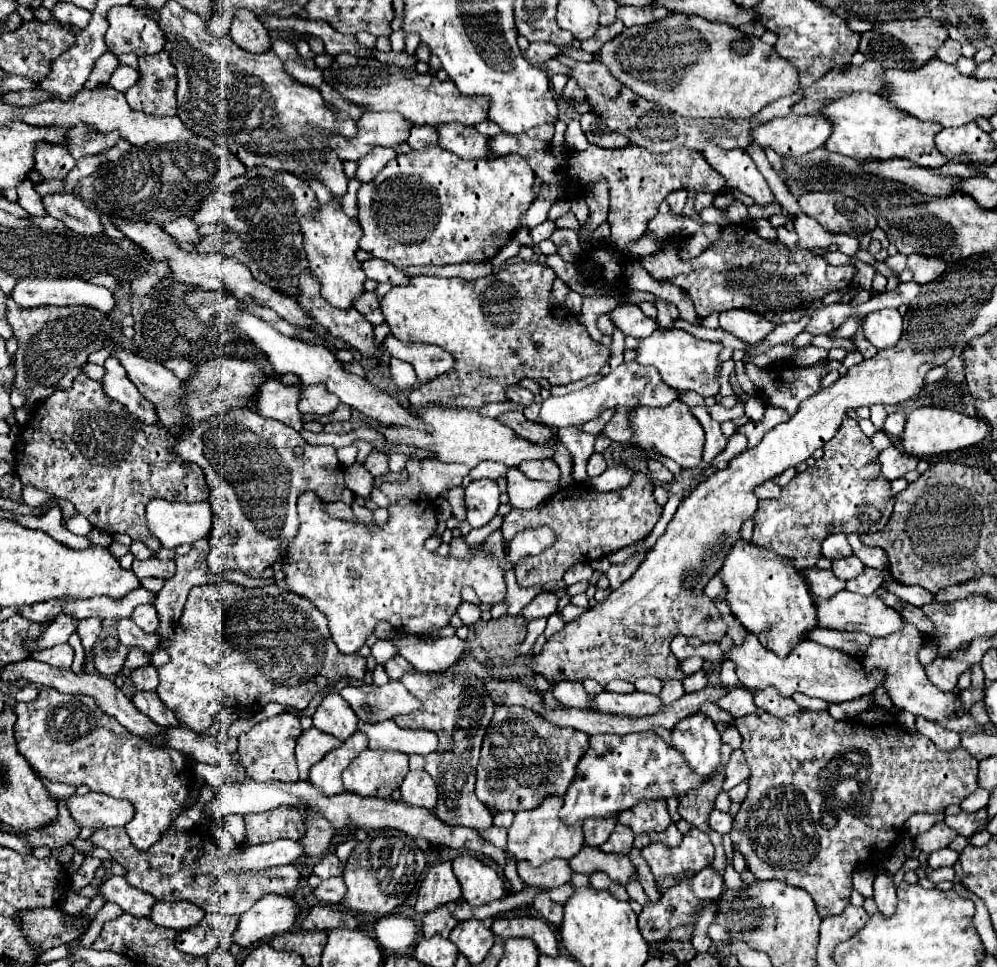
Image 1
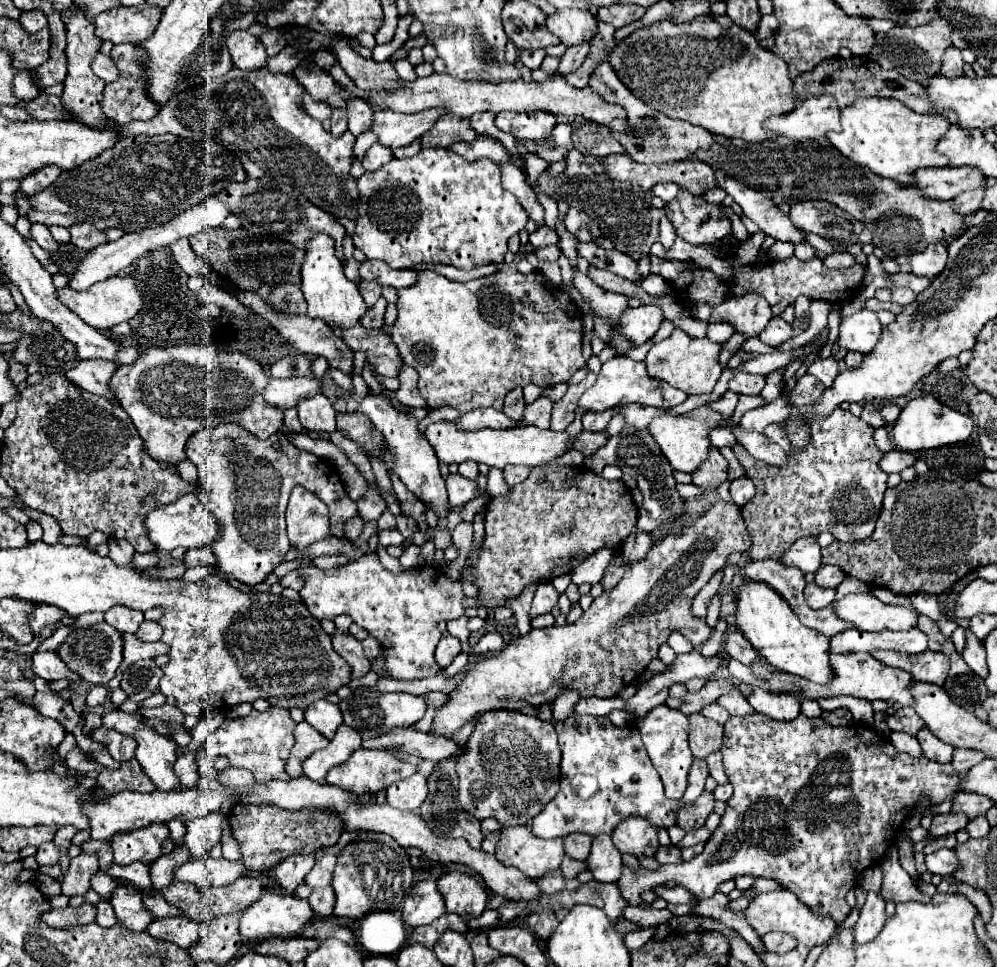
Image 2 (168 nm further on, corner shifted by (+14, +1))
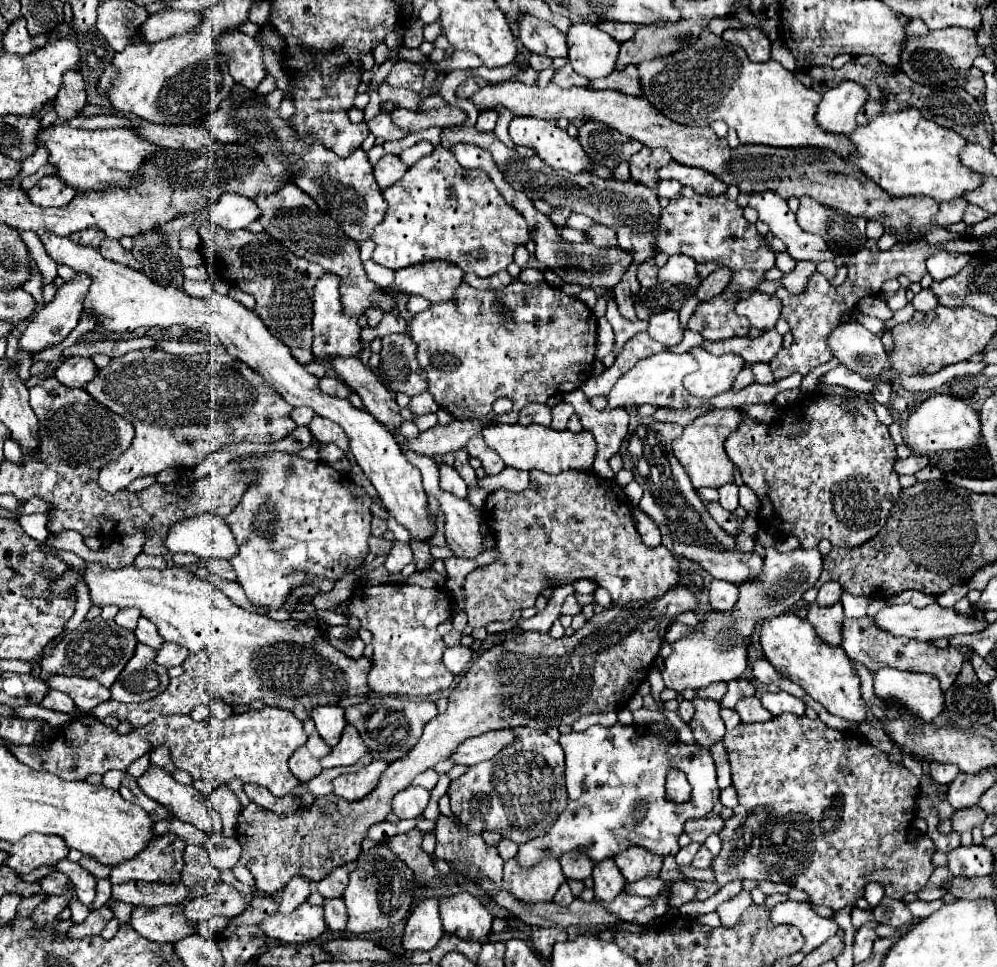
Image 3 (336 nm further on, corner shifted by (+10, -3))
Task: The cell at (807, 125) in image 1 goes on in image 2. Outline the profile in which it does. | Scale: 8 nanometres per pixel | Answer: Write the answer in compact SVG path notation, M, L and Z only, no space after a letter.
M819 95L801 101L801 105L789 115L771 117L765 127L781 137L793 141L809 141L821 137L827 131L841 131L841 109L833 95Z

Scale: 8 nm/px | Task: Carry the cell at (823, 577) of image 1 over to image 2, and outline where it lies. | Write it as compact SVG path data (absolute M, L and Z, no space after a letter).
M809 583L805 587L805 601L811 609L825 609L833 603L835 589L821 589L815 583Z

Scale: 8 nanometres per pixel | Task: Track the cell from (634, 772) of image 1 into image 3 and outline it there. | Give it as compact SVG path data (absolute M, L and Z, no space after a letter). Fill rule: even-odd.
M615 723L613 727L593 725L581 733L571 731L567 735L561 735L559 743L565 751L565 785L569 795L567 807L561 813L561 817L557 817L557 821L553 823L553 829L545 833L545 837L535 837L533 841L519 845L517 859L521 867L531 867L547 855L561 857L571 849L581 849L593 861L601 861L605 857L621 853L623 849L629 847L629 843L641 845L659 855L675 855L679 851L677 839L683 833L683 823L693 817L703 817L719 801L715 763L709 749L679 741L675 743L659 741L645 725L629 725L629 727L621 723ZM671 765L681 767L681 771L687 775L691 786L691 799L687 803L673 803L665 799L665 775Z

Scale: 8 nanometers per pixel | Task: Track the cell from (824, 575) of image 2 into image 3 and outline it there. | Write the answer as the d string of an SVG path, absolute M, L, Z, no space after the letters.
M827 581L821 589L819 589L819 595L817 595L817 603L819 605L833 605L839 601L843 589L841 585L837 585L837 581Z

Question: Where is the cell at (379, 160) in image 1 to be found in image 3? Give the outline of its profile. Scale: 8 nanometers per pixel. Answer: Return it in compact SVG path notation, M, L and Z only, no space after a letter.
M383 155L375 165L375 179L379 187L385 189L385 187L391 187L395 181L399 181L405 171L407 167L401 163L397 155Z

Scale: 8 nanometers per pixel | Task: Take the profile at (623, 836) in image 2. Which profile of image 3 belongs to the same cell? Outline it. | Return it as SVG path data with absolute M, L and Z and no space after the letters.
M631 845L625 853L619 853L613 859L629 883L643 877L657 877L663 865L663 857L657 857L657 853L649 853L647 849L639 849L637 845Z

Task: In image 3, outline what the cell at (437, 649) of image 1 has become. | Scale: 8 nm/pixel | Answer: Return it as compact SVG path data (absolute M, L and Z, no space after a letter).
M457 645L457 647L449 647L449 649L445 649L445 653L443 653L443 663L445 663L445 667L451 671L451 673L455 673L455 675L459 675L465 667L467 667L467 663L473 659L473 651L469 649L469 647L463 647L463 645Z

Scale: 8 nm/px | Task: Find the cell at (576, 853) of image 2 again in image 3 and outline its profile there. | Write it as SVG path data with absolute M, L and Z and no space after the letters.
M581 851L563 853L563 857L559 861L561 861L563 873L565 873L567 879L587 879L591 875L591 871L593 871L593 865L595 865Z

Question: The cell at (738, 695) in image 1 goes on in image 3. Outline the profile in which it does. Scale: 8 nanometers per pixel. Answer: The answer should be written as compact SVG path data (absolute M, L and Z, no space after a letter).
M747 697L747 699L741 699L737 705L735 705L735 711L739 713L741 717L741 723L765 723L769 721L773 715L769 711L765 711L759 703L757 697Z

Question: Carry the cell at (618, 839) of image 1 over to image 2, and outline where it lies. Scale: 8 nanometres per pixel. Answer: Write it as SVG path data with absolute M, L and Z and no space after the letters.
M595 837L591 855L587 859L587 869L593 873L595 881L615 883L621 877L621 853L613 849L611 837Z

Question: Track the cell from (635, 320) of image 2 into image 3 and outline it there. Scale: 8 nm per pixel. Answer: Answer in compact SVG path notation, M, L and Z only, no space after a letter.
M661 311L661 313L651 315L647 333L651 339L655 339L657 343L661 343L665 347L673 347L673 345L681 343L683 331L679 327L679 313L677 311Z

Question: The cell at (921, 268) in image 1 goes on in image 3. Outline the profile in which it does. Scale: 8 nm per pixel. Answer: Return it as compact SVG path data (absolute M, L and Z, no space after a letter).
M937 251L927 261L927 273L935 281L943 281L951 275L957 275L969 263L969 255L953 253L953 251Z

